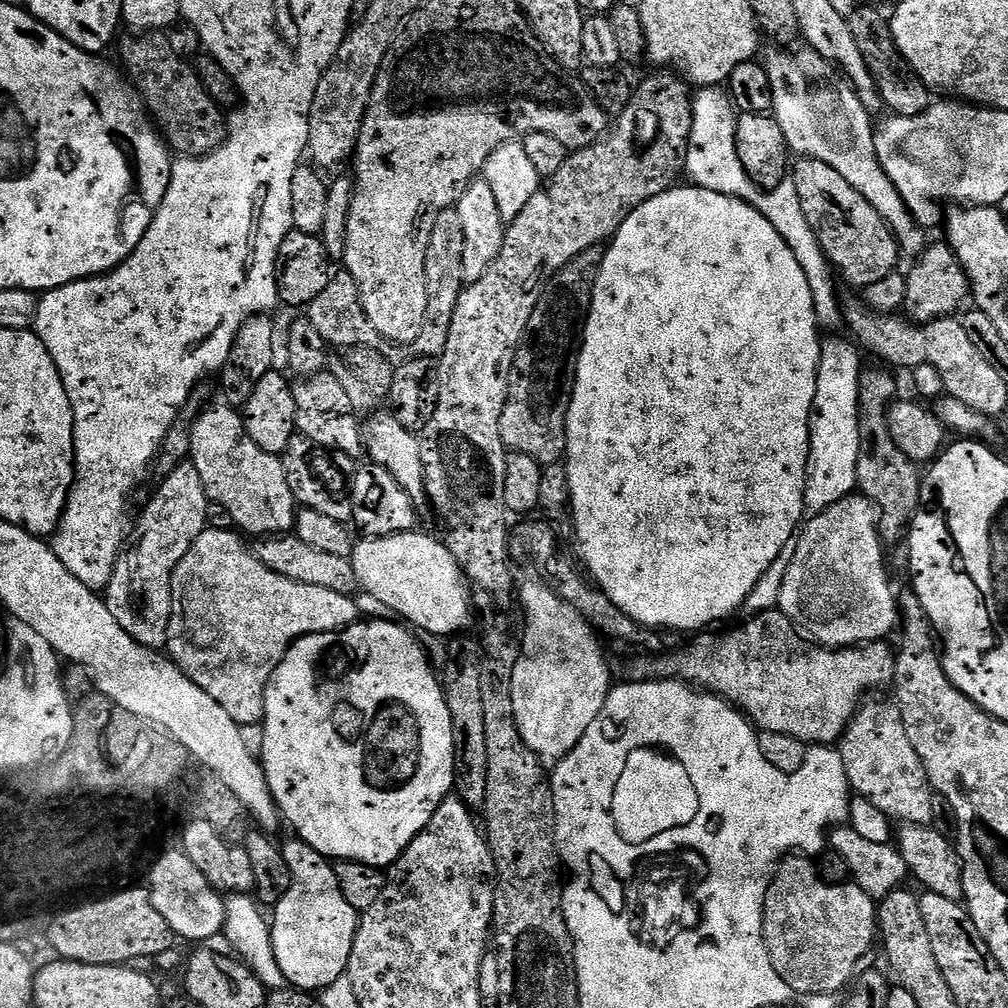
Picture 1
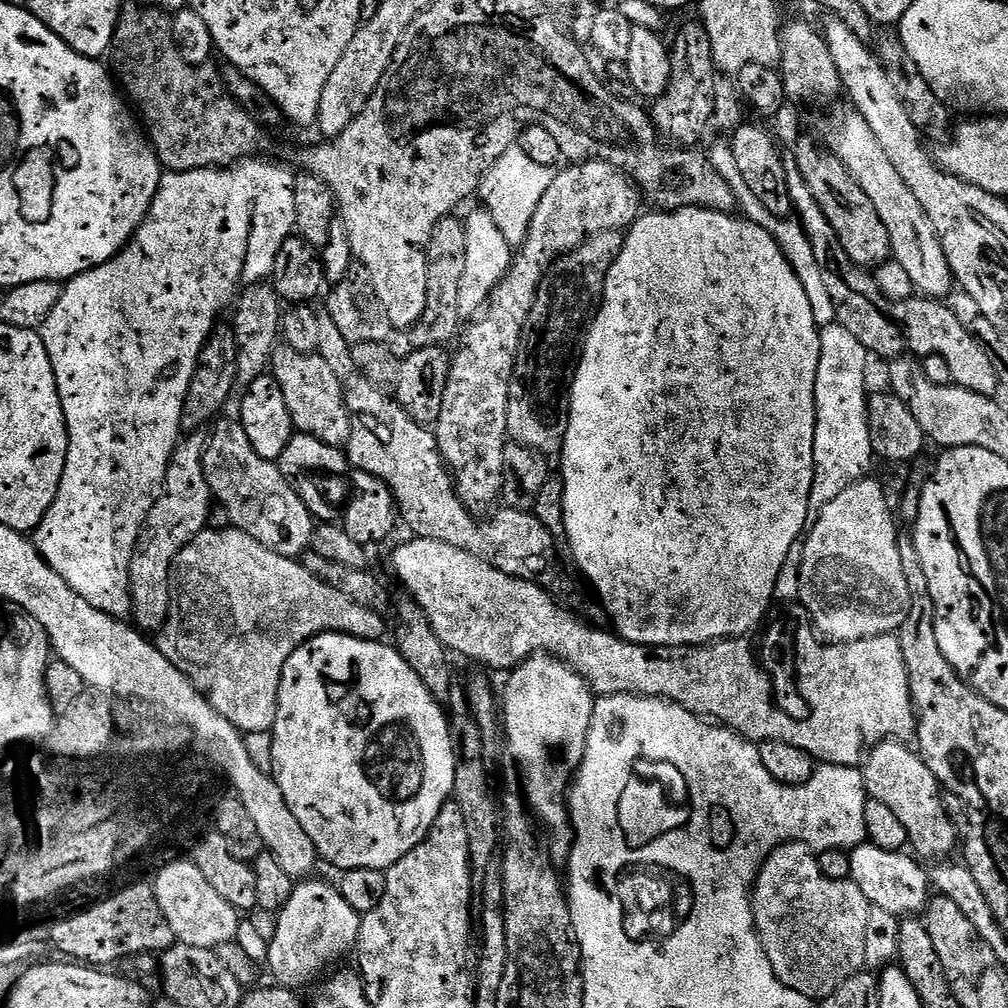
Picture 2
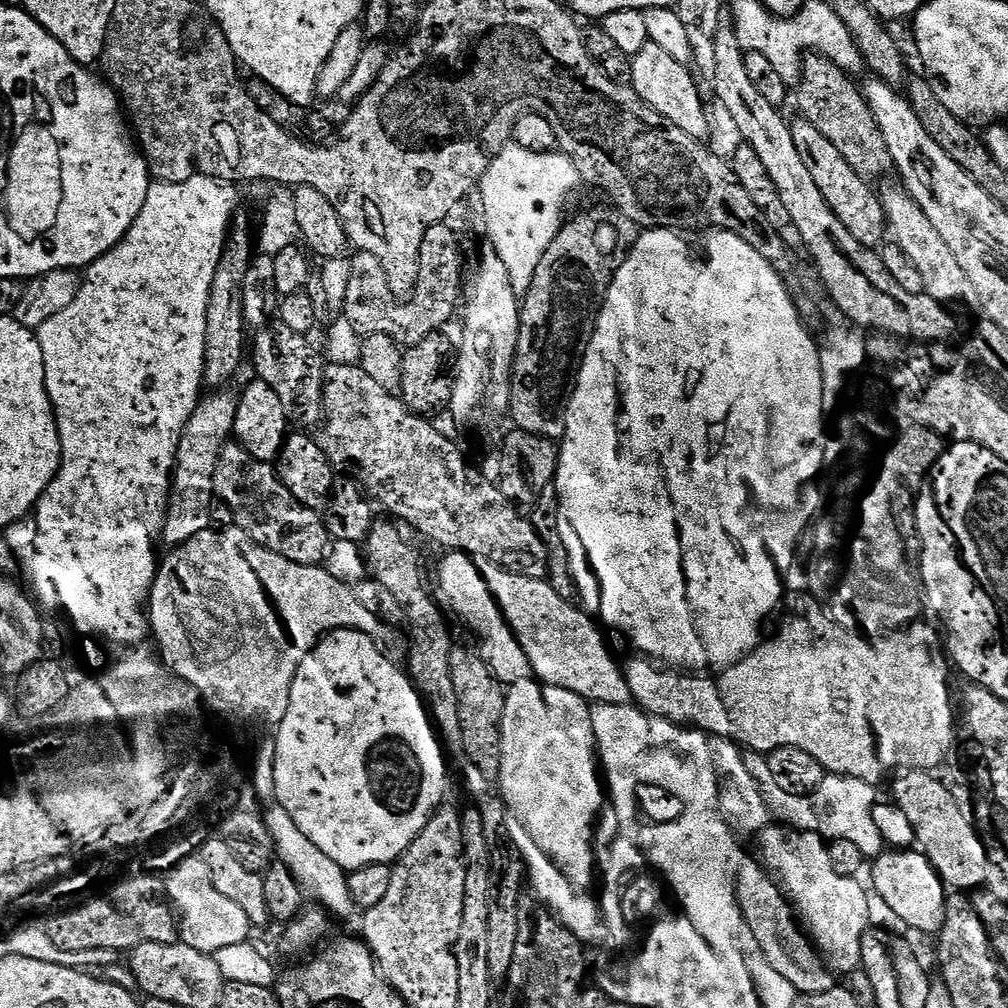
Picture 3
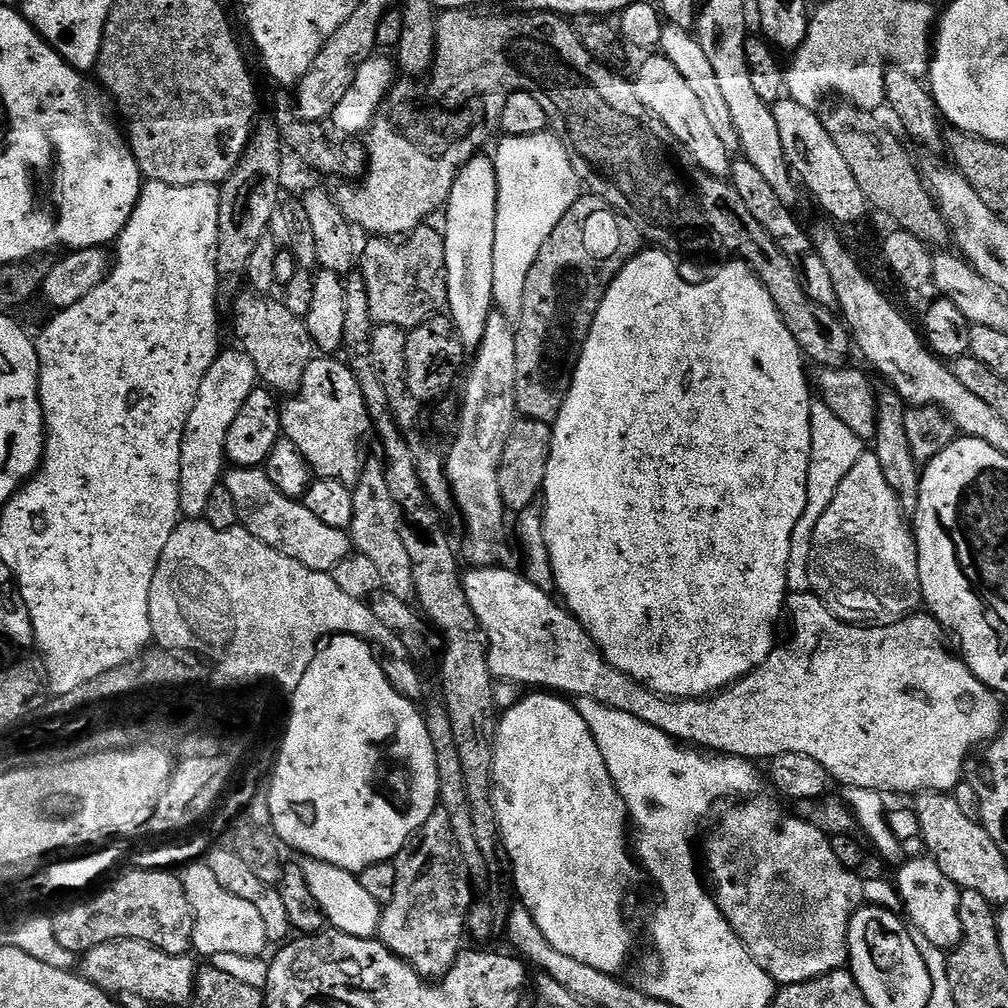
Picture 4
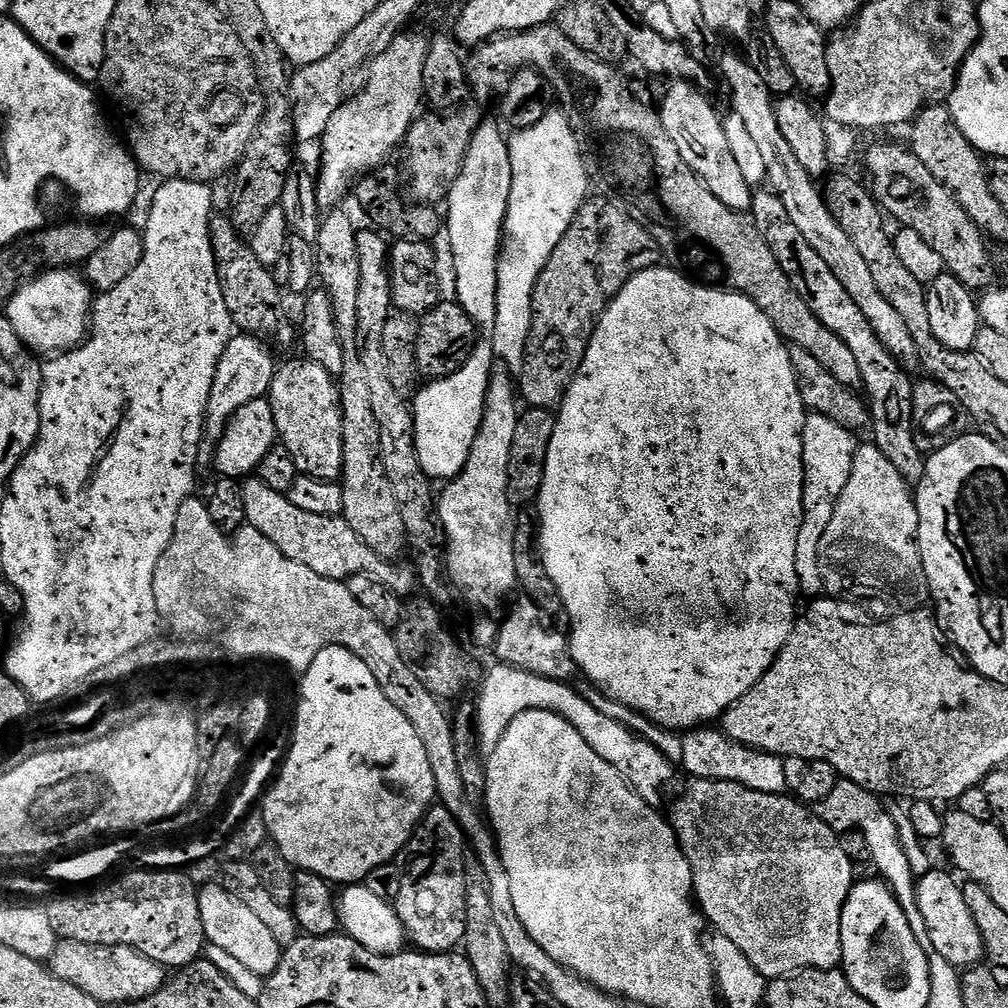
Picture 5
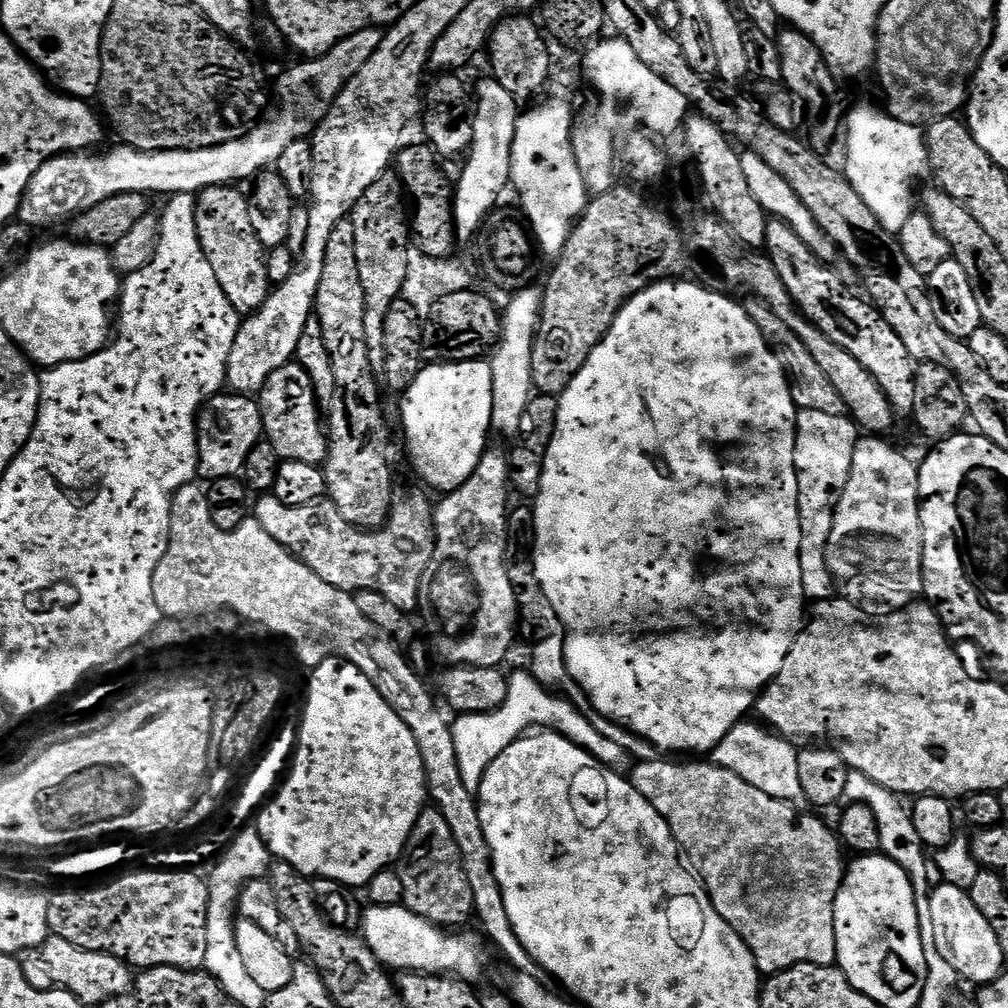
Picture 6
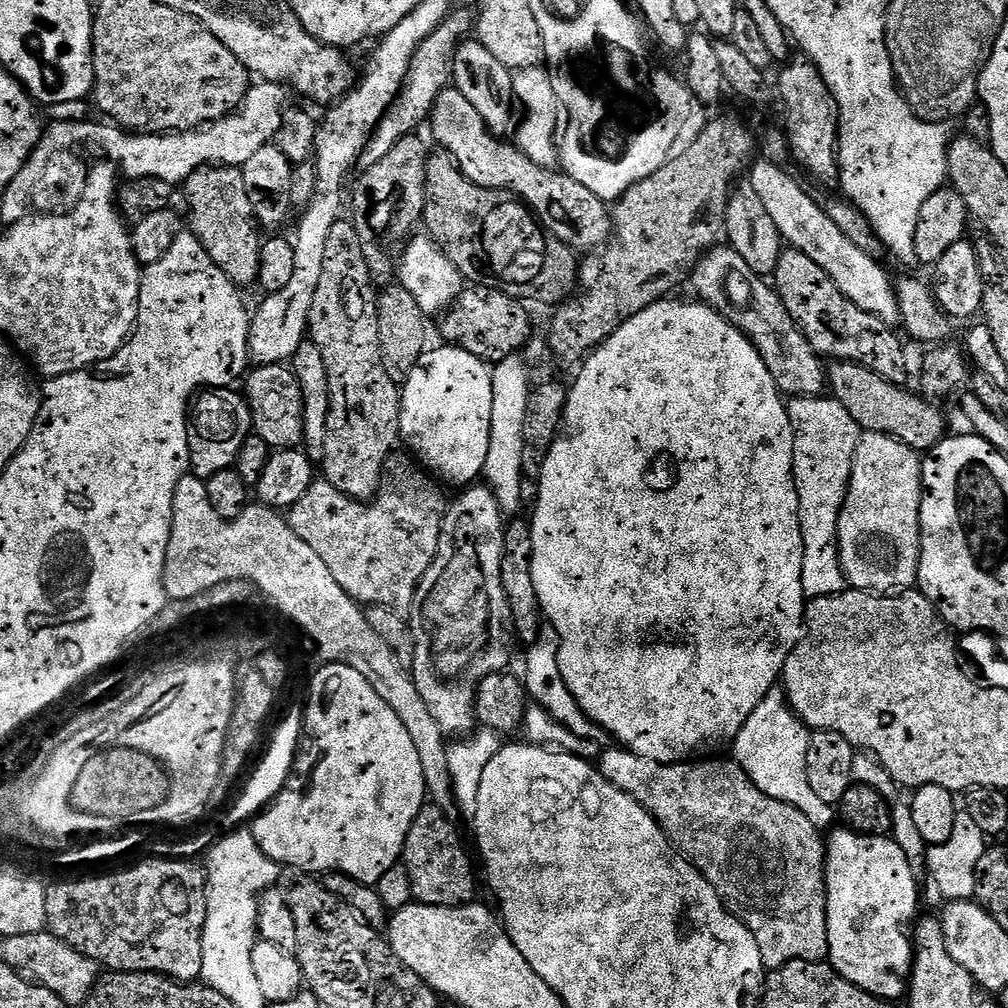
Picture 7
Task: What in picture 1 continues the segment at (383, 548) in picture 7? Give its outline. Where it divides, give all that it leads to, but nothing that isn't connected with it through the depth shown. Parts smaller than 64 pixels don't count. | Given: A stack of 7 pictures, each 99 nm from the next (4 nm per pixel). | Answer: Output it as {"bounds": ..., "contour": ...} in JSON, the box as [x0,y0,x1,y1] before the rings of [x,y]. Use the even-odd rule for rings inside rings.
{"bounds":[190,403,298,538],"contour":[[[219,403],[206,407],[192,424],[190,462],[198,470],[198,478],[202,478],[202,486],[209,501],[226,506],[235,527],[249,537],[252,535],[256,536],[255,538],[271,538],[291,533],[296,526],[298,505],[290,490],[290,482],[286,482],[283,459],[262,450],[262,446],[258,446],[258,442],[254,442],[250,434],[246,434],[244,417],[237,409],[227,403]]]}

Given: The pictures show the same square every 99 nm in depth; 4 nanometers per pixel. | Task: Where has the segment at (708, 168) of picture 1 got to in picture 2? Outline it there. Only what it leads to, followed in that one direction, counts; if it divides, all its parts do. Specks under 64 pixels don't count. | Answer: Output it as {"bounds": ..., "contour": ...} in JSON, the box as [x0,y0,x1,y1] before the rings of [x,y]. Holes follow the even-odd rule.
{"bounds":[711,143,836,326],"contour":[[[727,143],[713,146],[712,168],[711,171],[715,175],[721,176],[730,186],[730,190],[734,190],[739,211],[752,223],[762,226],[762,230],[766,230],[766,234],[770,234],[774,238],[774,242],[778,242],[786,262],[790,262],[794,274],[798,274],[798,282],[802,282],[802,290],[806,290],[806,298],[810,302],[810,311],[814,314],[814,322],[818,326],[836,323],[834,301],[830,299],[818,261],[814,258],[814,246],[810,246],[810,238],[806,238],[806,230],[801,226],[799,219],[770,214],[770,210],[766,210],[766,206],[762,206],[762,202],[758,202],[758,197],[750,191],[750,186],[746,186],[746,182],[742,182],[742,174],[738,174],[738,166],[734,163],[734,154]]]}

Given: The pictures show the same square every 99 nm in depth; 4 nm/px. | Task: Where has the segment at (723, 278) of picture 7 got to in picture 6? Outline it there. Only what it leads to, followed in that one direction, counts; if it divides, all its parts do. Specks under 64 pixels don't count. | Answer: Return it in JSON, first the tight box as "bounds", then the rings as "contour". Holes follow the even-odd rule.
{"bounds":[746,298,848,415],"contour":[[[752,298],[749,301],[747,301],[746,307],[750,318],[758,326],[758,330],[762,330],[766,342],[784,363],[784,370],[792,385],[792,397],[797,409],[805,408],[806,410],[819,410],[822,414],[845,415],[848,411],[846,402],[838,394],[837,388],[830,383],[830,378],[826,378],[826,374],[818,366],[818,362],[814,362],[814,354],[810,354],[810,350],[806,350],[806,346],[802,346],[802,338],[798,338],[798,334],[794,334],[794,330],[790,330],[790,326],[786,326],[786,322],[782,322],[782,318],[778,318],[778,314],[774,314],[774,310],[770,306],[766,306],[764,300]]]}

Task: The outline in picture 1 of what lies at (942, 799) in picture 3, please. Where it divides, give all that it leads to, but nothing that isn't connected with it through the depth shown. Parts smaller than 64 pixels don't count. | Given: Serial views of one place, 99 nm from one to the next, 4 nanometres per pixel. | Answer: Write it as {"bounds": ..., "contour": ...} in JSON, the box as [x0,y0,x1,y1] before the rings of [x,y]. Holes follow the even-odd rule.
{"bounds":[838,700,934,825],"contour":[[[870,700],[861,703],[856,709],[856,715],[852,717],[838,744],[840,763],[846,766],[851,791],[856,796],[874,802],[882,814],[897,821],[900,819],[901,825],[931,825],[934,799],[932,785],[928,783],[928,775],[918,754],[914,754],[914,746],[910,746],[902,714],[895,703]]]}

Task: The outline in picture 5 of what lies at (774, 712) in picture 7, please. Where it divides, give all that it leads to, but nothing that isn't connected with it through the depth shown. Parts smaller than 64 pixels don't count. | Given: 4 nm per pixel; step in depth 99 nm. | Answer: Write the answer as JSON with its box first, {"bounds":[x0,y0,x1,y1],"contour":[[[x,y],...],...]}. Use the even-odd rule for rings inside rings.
{"bounds":[679,726,788,796],"contour":[[[701,726],[683,733],[682,762],[679,767],[688,771],[693,780],[725,780],[738,782],[750,790],[758,790],[762,794],[775,796],[788,792],[784,762],[781,757],[760,752],[757,748],[747,748],[745,744],[734,742],[725,736],[723,731],[712,726]]]}

